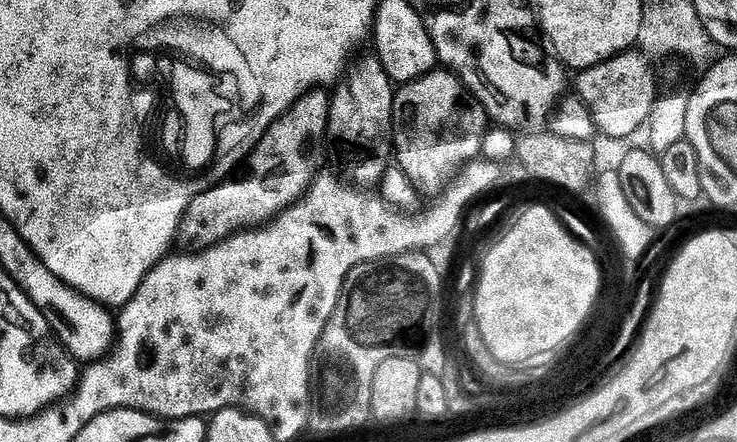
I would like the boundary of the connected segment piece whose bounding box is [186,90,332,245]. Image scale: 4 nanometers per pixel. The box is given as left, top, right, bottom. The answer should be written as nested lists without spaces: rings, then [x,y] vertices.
[[[320,91],[305,92],[268,127],[246,161],[249,180],[229,178],[189,206],[186,232],[204,240],[200,242],[219,244],[241,230],[277,217],[304,195],[308,185],[321,171],[320,155],[324,152],[324,140],[329,139],[328,119],[332,101],[327,91]]]

